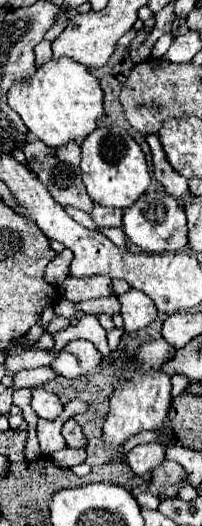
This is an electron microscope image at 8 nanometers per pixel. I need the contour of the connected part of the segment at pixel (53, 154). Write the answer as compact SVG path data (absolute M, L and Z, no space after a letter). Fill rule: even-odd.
M29 140L23 146L23 154L27 156L27 162L31 170L37 174L37 178L45 184L45 188L51 192L51 196L61 204L61 206L73 206L83 212L93 210L93 200L89 198L83 180L81 180L81 170L79 170L79 154L81 148L75 142L69 142L69 146L59 146L59 148L49 148L39 140Z

